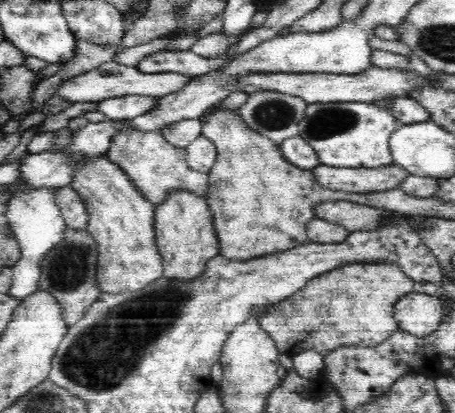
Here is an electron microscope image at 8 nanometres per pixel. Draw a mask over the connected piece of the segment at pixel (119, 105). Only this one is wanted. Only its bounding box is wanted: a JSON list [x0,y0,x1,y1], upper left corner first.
[97,95,156,121]

